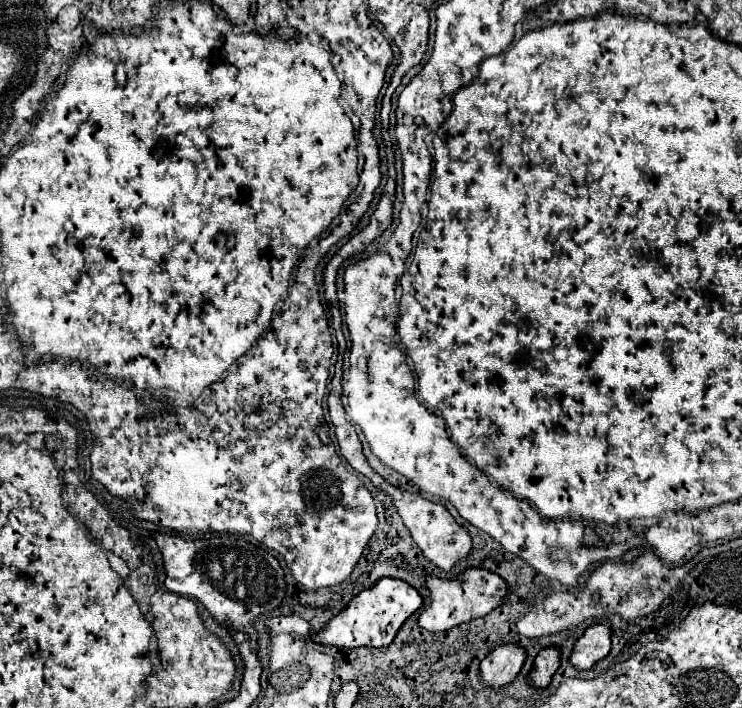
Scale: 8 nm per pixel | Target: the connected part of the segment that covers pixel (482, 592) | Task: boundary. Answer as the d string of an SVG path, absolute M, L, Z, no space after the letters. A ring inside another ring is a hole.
M469 568L455 580L441 580L441 578L427 578L427 586L431 590L431 606L429 610L421 610L419 626L429 632L445 632L459 624L477 620L499 608L503 602L507 602L509 588L505 580L501 580L499 574L479 568Z

